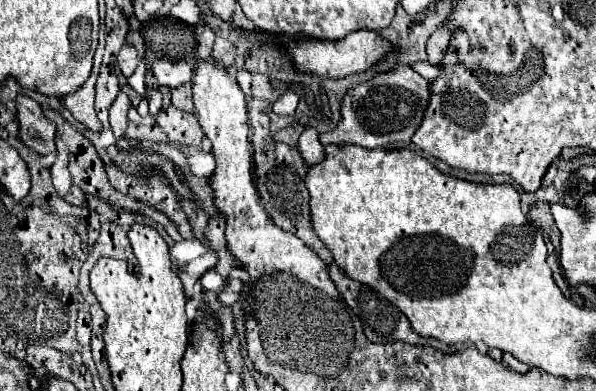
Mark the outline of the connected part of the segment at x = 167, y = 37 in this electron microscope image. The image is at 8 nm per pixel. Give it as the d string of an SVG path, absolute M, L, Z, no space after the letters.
M161 16L143 22L141 36L145 38L147 52L153 52L153 56L185 62L195 58L197 34L193 26L173 16Z

